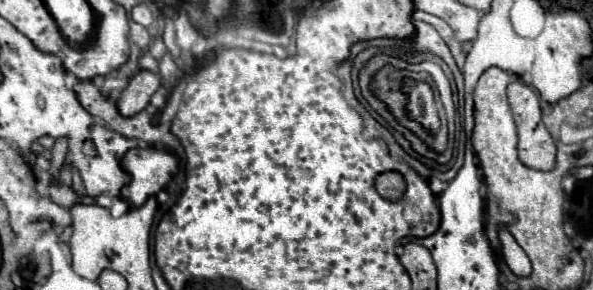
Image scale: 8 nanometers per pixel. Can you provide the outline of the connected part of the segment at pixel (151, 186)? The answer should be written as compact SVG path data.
M133 148L123 160L121 168L131 176L129 184L121 188L121 198L133 208L141 206L149 196L157 194L177 172L179 160L165 150Z

